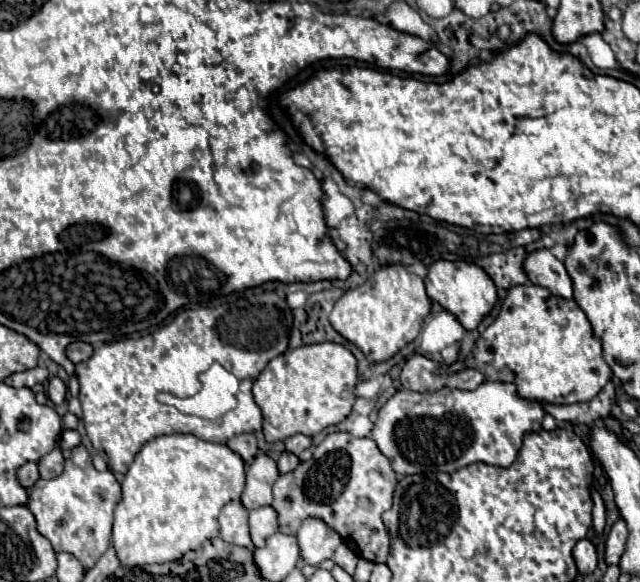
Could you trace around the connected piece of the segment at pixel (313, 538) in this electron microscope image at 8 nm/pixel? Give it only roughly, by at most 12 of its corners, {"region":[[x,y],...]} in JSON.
{"region":[[315,518],[297,532],[299,556],[317,566],[343,540]]}

